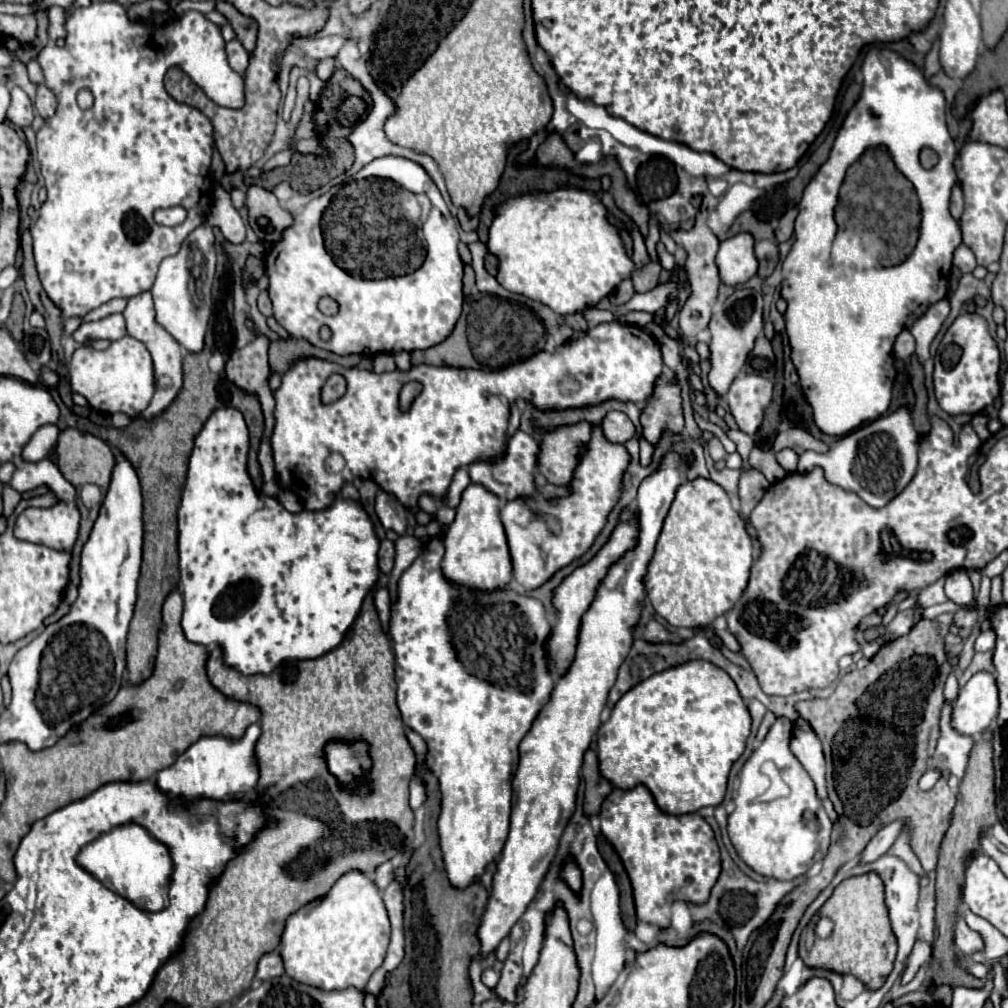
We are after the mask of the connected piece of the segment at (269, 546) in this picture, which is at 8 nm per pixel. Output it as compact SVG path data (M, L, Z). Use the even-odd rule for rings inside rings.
M219 408L211 414L199 436L195 438L195 448L189 460L189 472L187 472L187 482L185 490L181 495L181 502L177 511L178 527L178 555L179 555L179 586L183 590L183 632L189 642L195 644L219 644L225 654L225 664L233 666L241 674L269 674L275 666L279 666L283 660L305 660L305 658L317 658L323 656L325 652L333 650L335 646L341 644L347 628L355 622L361 604L373 584L379 578L379 568L377 568L377 552L379 552L380 540L375 536L373 522L369 514L363 510L363 506L355 500L341 498L339 494L335 496L333 504L327 506L325 510L307 510L303 508L301 512L293 514L281 506L277 498L265 496L257 492L257 488L251 482L251 476L247 472L247 456L249 456L249 430L245 424L243 414L235 408Z

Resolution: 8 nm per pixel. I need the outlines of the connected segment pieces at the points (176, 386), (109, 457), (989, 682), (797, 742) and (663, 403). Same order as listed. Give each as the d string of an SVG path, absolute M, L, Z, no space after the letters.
M149 290L143 292L143 294L137 294L133 298L129 298L123 316L127 320L127 334L133 336L135 340L141 340L147 346L147 350L151 352L151 356L153 356L157 390L155 390L155 396L153 396L151 404L141 414L141 418L153 418L159 412L163 412L173 402L173 398L177 396L177 392L181 390L181 384L183 384L183 376L181 376L183 350L181 350L179 342L175 342L175 338L171 338L171 334L167 334L167 330L163 330L163 326L159 326L155 322L155 306L153 306L153 298L151 298L151 292Z
M67 428L59 434L57 440L57 456L59 456L59 470L61 474L77 488L81 490L83 484L97 484L103 492L107 492L109 488L109 480L111 480L111 472L113 472L113 462L115 456L111 452L111 448L97 436L87 434L87 432L79 432L75 428Z
M991 672L973 674L953 704L953 728L967 736L985 730L999 712L997 692L997 682Z
M795 726L789 748L795 754L795 758L803 764L803 768L809 772L811 780L815 782L817 796L821 800L827 798L827 790L825 790L825 758L823 758L823 750L821 750L821 742L819 742L817 734L813 730L803 730L803 728Z
M659 378L655 386L655 398L657 398L655 404L643 408L641 414L643 436L649 442L657 442L663 430L673 430L673 432L683 430L679 386L667 384L663 378Z

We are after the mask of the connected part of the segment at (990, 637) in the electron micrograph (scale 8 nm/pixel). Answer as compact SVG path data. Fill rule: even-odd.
M985 630L979 634L979 638L975 640L975 652L987 652L995 648L995 630Z

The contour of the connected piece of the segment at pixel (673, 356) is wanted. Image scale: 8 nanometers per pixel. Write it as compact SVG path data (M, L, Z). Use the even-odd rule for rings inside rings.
M665 334L663 338L659 338L659 346L661 346L661 352L663 352L663 362L665 362L665 366L667 366L671 372L675 372L677 366L679 366L679 344Z

